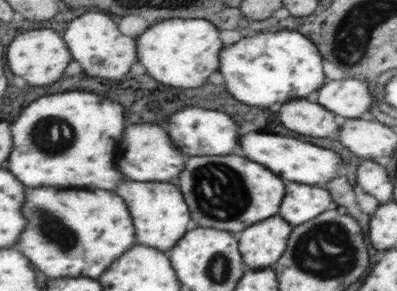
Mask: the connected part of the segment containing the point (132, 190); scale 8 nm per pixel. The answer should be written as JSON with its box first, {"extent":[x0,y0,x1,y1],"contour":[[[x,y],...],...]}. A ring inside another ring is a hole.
{"extent":[117,181,190,251],"contour":[[[125,181],[117,189],[119,195],[129,201],[129,211],[133,213],[133,226],[135,227],[136,243],[152,246],[161,251],[175,247],[177,240],[185,233],[190,213],[187,205],[183,203],[181,192],[171,183],[141,183],[141,181]]]}

